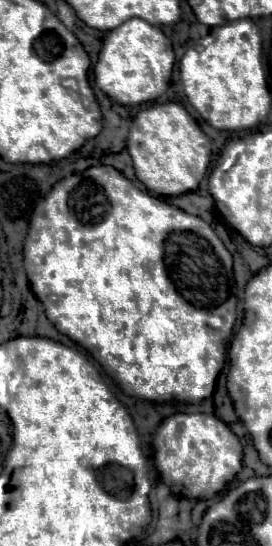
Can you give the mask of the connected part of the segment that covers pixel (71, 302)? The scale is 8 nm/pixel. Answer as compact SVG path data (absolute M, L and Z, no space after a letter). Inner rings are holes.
M93 166L85 172L73 174L61 182L57 182L47 198L35 208L33 220L29 222L29 232L23 246L23 264L27 270L27 276L31 272L31 288L35 296L43 302L47 318L53 322L53 326L69 336L73 342L83 346L87 352L93 346L95 360L103 366L109 366L109 370L125 384L133 388L133 392L143 398L156 403L167 403L171 400L183 400L183 403L199 403L213 395L217 376L227 358L227 348L233 334L236 322L237 298L233 295L233 258L229 250L223 246L219 236L213 232L213 228L199 216L191 216L183 212L177 206L171 206L163 202L161 198L151 196L149 192L139 190L133 186L131 180L127 180L119 170L113 166Z

